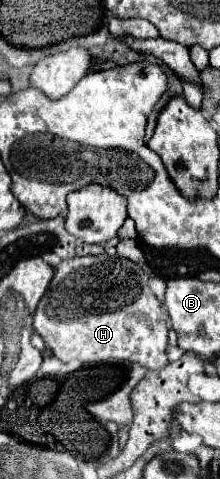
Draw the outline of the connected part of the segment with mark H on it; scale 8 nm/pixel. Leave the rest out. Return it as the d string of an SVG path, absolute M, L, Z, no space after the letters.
M100 254L62 260L56 266L56 274L34 312L32 326L52 354L62 362L82 360L88 364L98 364L108 360L128 360L144 366L146 370L162 370L170 362L166 356L168 314L164 312L162 302L152 294L148 286L148 274L144 274L136 262L126 258Z

